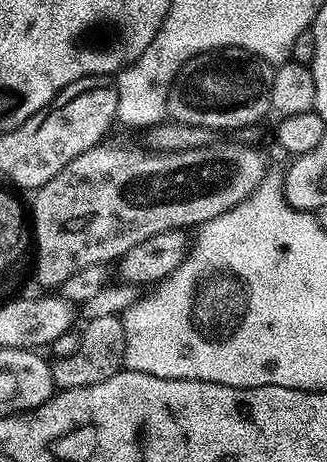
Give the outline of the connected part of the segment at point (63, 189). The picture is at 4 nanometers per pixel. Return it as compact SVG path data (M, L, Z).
M108 137L103 142L93 145L93 149L85 149L85 153L81 153L81 157L73 157L73 161L69 161L69 165L65 165L65 169L61 169L61 173L57 173L57 177L45 181L45 185L37 188L34 192L35 279L43 286L40 288L62 288L63 283L69 281L69 277L73 277L81 269L85 269L85 265L97 265L98 263L114 264L116 261L122 260L123 256L129 253L129 249L141 245L141 241L145 241L157 233L165 233L176 229L192 229L191 227L195 226L195 228L198 228L200 225L208 223L211 219L221 217L226 211L233 209L239 203L249 198L259 188L259 184L268 178L269 175L267 163L263 160L262 153L257 148L250 147L247 143L214 143L214 141L211 141L206 145L189 147L183 150L152 149L150 146L147 147L138 147L135 143L122 143L119 139Z

